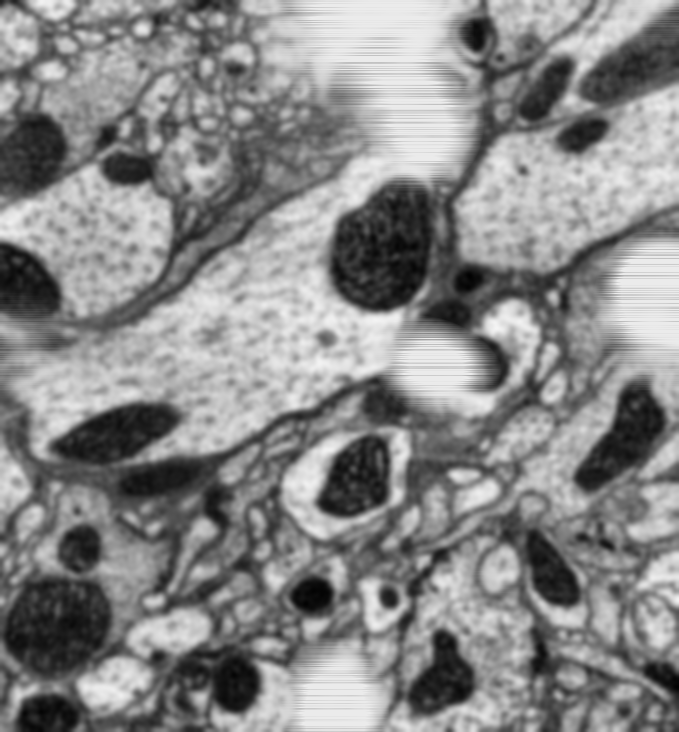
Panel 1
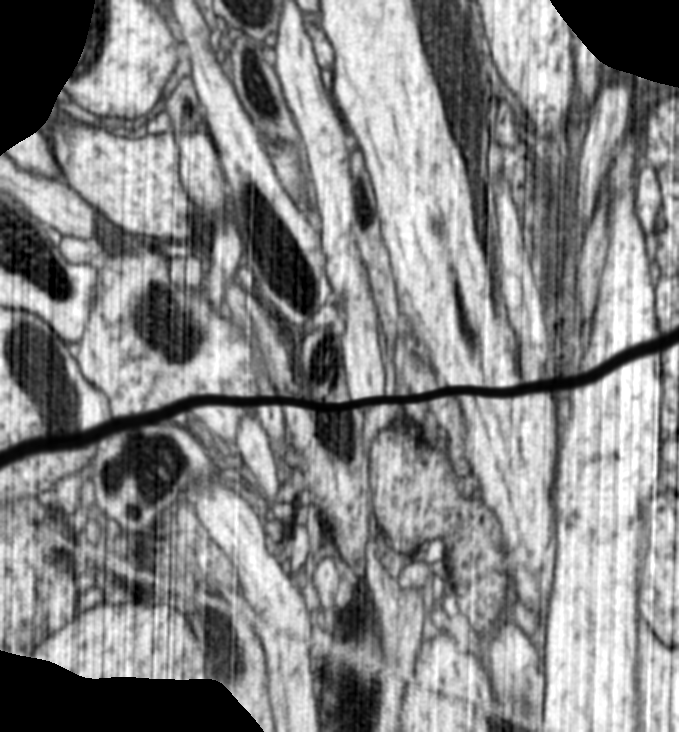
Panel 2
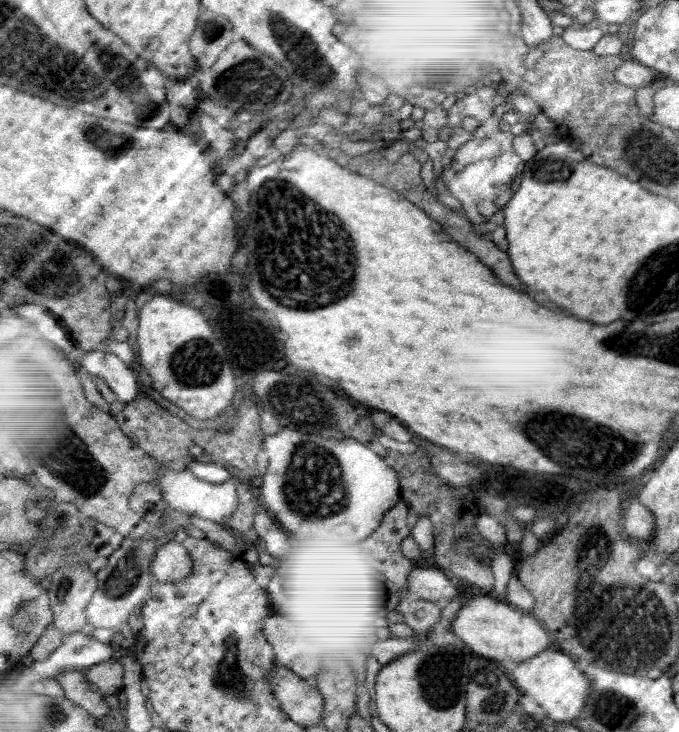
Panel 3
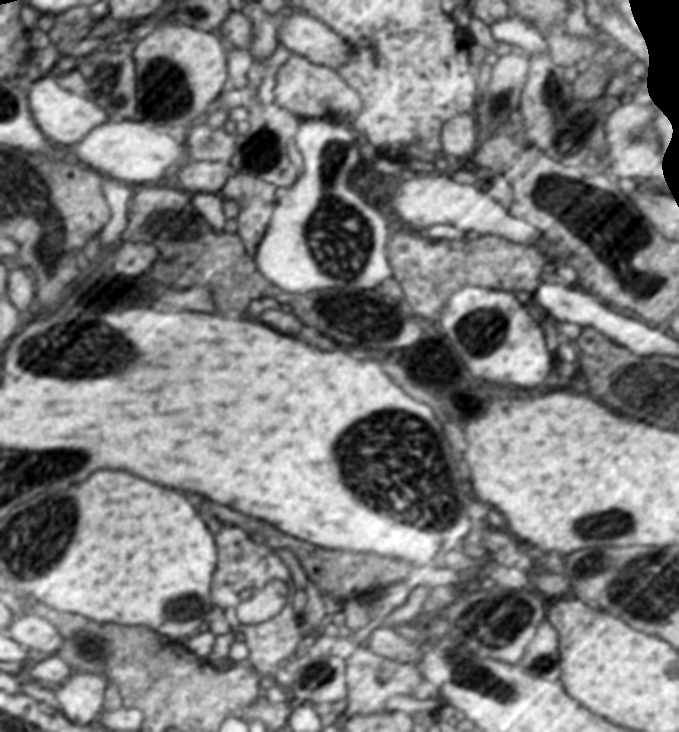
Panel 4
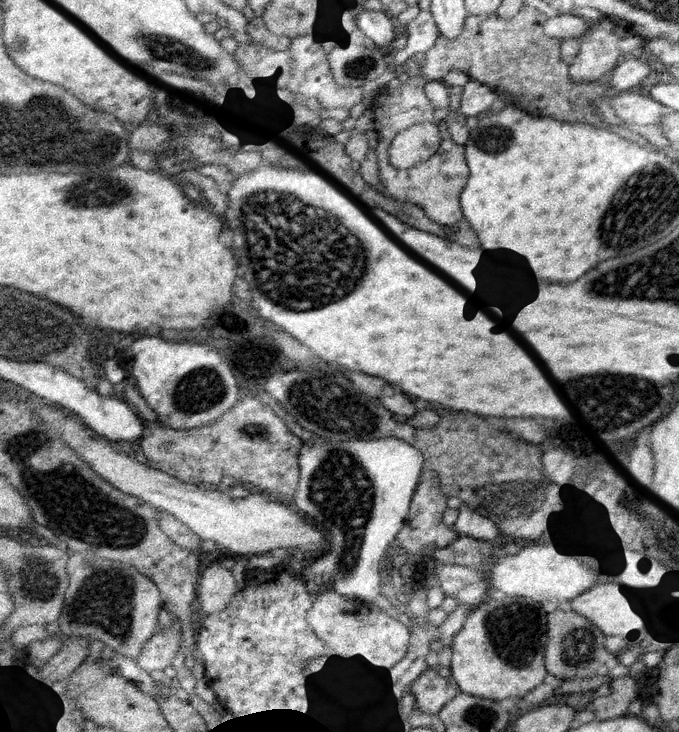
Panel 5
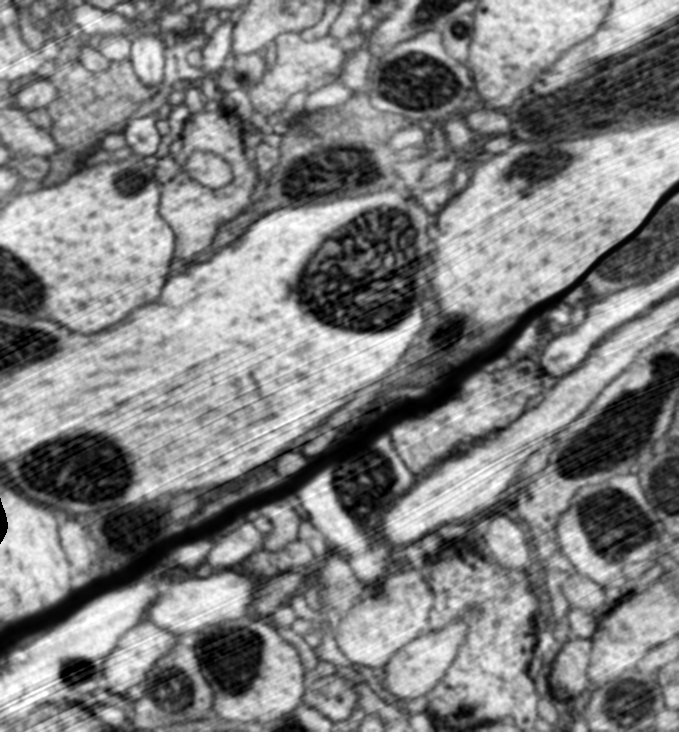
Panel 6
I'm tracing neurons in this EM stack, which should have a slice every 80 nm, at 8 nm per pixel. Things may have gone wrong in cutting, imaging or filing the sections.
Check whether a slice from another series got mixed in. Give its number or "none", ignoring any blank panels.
2

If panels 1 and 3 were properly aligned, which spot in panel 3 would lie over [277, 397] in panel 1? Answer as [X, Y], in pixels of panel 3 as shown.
[401, 397]

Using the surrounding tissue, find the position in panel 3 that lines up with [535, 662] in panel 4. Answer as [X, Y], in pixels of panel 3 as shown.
[225, 30]

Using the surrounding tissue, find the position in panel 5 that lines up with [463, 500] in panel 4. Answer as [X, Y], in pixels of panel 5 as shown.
[227, 219]

